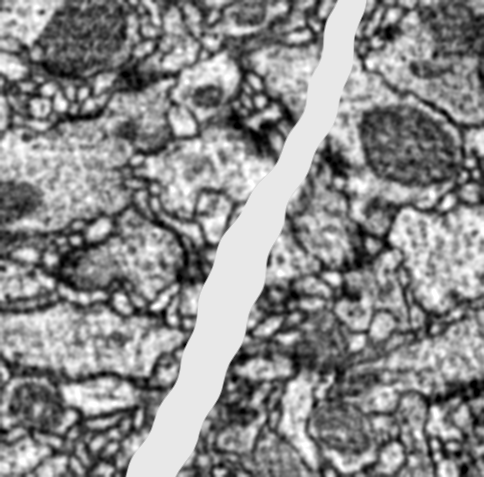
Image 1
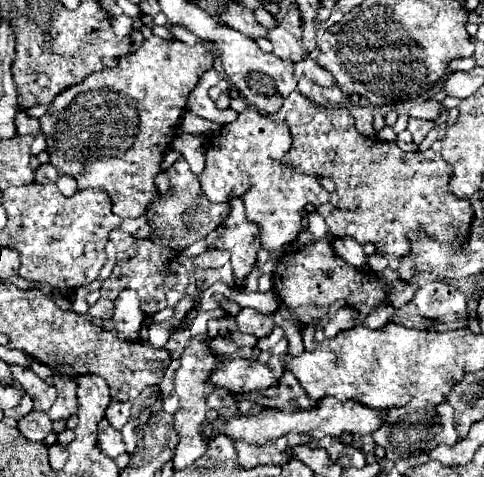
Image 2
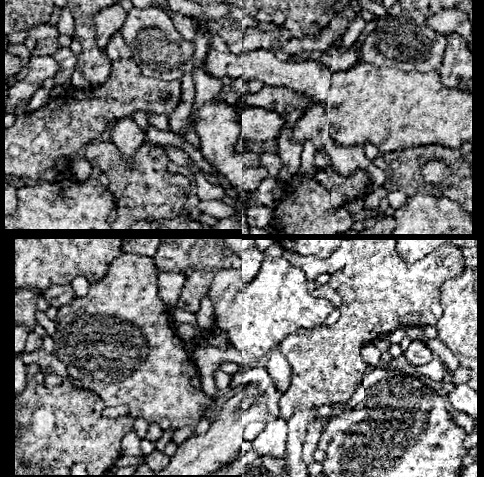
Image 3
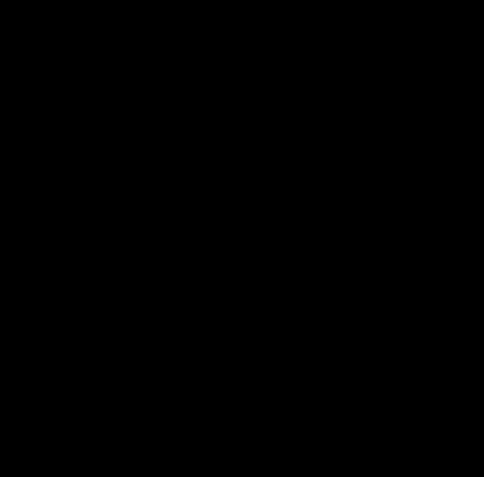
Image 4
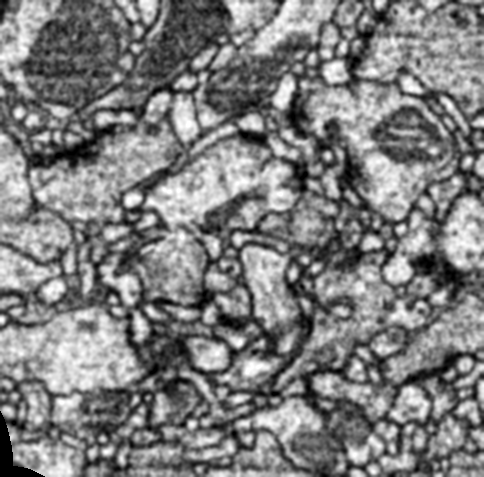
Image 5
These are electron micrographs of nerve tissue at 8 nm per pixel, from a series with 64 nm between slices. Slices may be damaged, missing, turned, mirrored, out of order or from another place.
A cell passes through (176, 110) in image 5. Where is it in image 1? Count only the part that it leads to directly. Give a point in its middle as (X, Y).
(183, 125)

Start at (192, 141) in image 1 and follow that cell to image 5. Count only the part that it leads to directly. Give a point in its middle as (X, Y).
(225, 190)

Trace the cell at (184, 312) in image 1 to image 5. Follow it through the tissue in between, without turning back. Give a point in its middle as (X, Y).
(236, 306)

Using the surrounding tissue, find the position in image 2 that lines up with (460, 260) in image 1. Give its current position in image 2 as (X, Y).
(45, 240)

